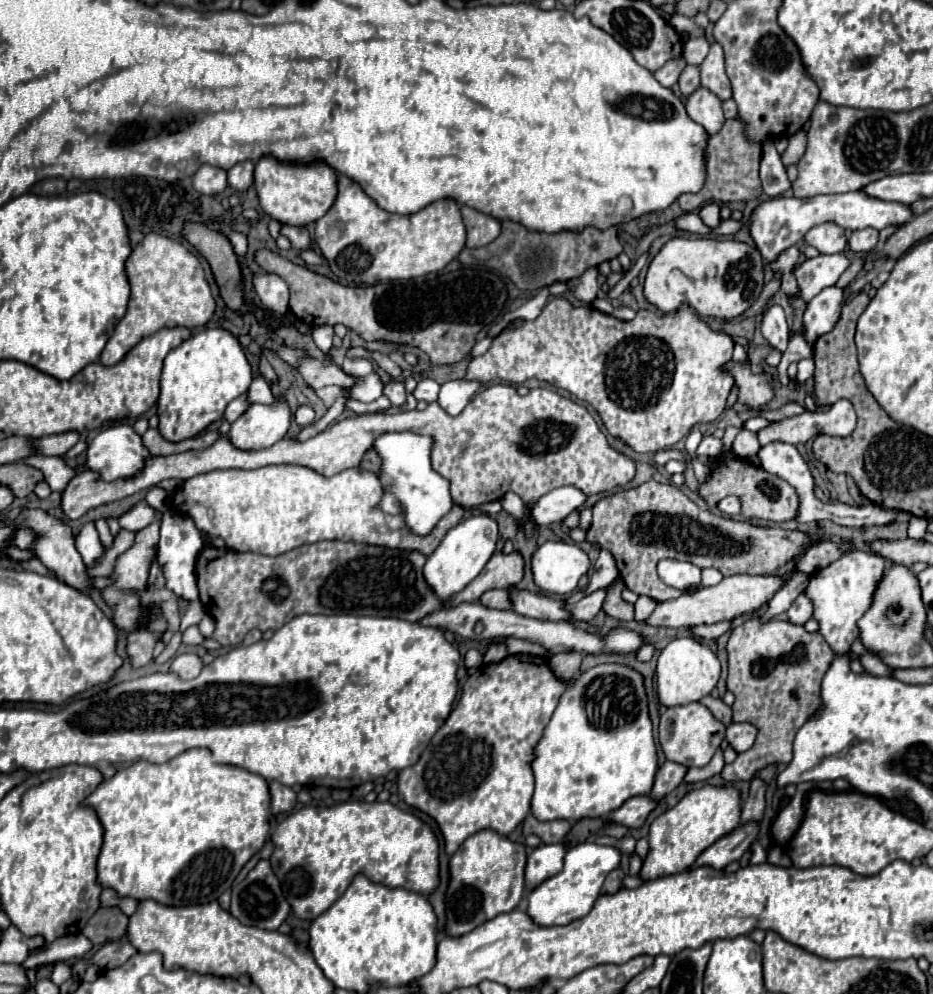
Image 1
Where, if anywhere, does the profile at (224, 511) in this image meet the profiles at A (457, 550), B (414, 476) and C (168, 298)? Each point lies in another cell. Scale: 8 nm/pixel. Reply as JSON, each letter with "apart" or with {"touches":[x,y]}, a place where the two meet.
{"A":{"touches":[442,538]},"B":{"touches":[402,515]},"C":"apart"}

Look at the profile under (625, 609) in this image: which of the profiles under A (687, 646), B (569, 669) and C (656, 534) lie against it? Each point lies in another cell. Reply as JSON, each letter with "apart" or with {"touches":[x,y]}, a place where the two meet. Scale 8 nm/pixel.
{"A":"apart","B":"apart","C":{"touches":[622,581]}}

